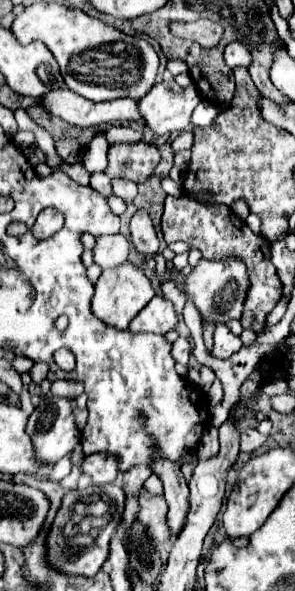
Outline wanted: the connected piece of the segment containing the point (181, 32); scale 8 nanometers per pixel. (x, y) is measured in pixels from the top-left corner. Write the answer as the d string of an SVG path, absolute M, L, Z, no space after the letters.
M200 19L194 23L170 23L170 31L176 37L182 39L192 39L196 43L200 43L202 47L216 47L216 43L220 43L222 35L224 35L224 27L220 27L220 23L208 21L208 19Z

